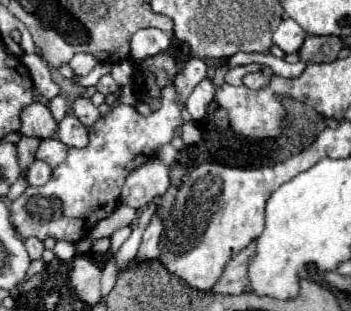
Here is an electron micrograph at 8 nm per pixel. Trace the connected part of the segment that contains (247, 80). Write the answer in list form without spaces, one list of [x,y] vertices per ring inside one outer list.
[[[258,71],[258,73],[248,73],[244,75],[244,85],[250,89],[260,89],[270,81],[270,71]]]

